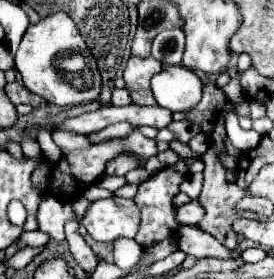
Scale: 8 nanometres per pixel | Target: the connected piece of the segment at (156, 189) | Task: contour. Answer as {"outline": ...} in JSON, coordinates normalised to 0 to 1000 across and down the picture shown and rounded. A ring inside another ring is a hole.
{"outline":[[[657,573],[650,588],[635,595],[613,595],[599,609],[584,609],[577,624],[562,624],[540,652],[511,659],[504,667],[504,695],[489,710],[493,731],[511,749],[515,792],[511,792],[511,824],[496,839],[496,867],[511,882],[555,882],[555,875],[577,875],[620,846],[642,839],[650,810],[642,803],[642,746],[635,746],[635,703],[657,688],[657,659],[672,652],[672,631],[686,624],[686,595]],[[628,728],[628,731],[620,731]]]}

